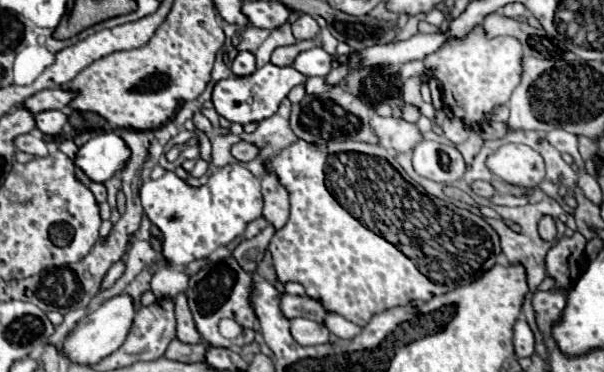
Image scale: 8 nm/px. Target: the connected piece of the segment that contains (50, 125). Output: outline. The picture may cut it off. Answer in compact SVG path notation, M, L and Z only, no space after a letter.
M55 109L35 115L35 127L45 135L59 135L65 123L67 123L67 115Z

